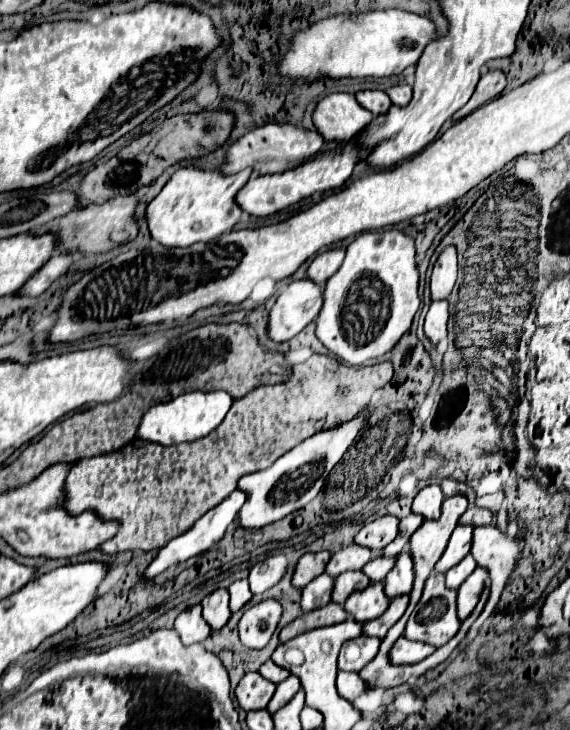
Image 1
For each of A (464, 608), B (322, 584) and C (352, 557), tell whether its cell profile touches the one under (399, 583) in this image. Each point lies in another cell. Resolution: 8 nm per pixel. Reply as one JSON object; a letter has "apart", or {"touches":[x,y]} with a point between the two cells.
{"A":"apart","B":"apart","C":"apart"}

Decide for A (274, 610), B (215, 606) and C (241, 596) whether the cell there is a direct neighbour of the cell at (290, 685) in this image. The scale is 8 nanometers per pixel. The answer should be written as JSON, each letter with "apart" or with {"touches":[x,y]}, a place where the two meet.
{"A":"apart","B":"apart","C":"apart"}

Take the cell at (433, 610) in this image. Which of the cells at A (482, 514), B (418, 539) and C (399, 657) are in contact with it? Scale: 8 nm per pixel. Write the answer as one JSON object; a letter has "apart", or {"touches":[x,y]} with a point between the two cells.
{"A":"apart","B":{"touches":[426,580]},"C":{"touches":[419,641]}}

